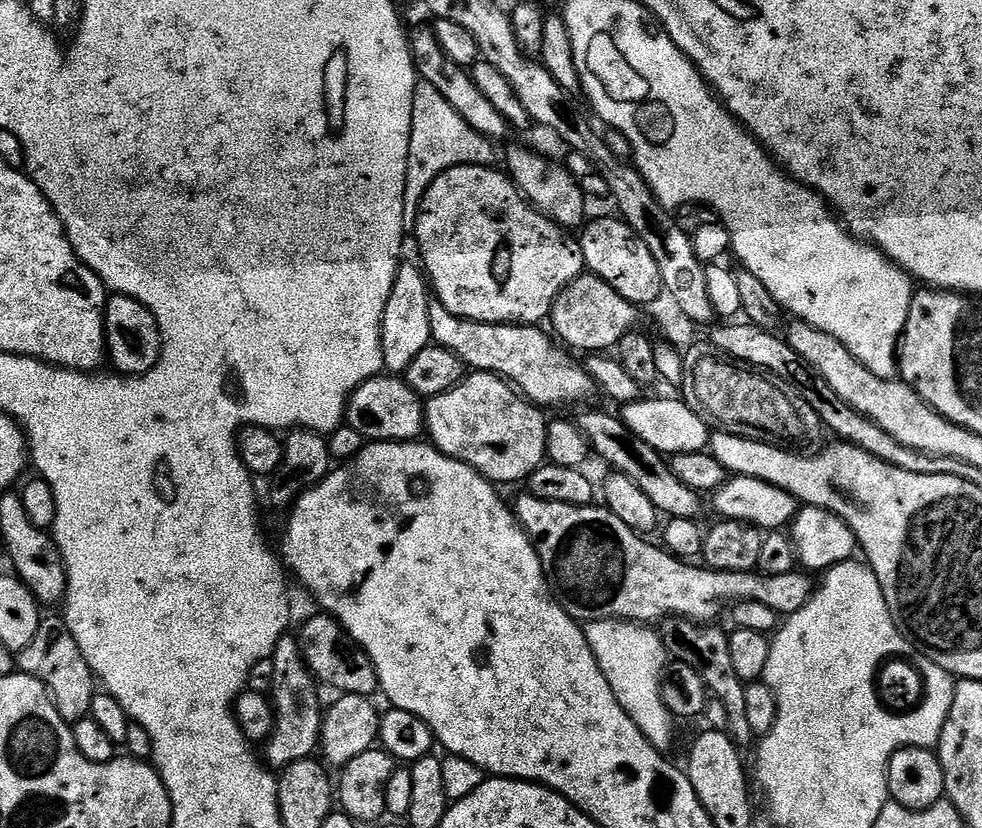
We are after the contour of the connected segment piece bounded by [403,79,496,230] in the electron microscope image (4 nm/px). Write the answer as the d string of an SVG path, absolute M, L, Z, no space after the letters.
M421 79L415 83L409 104L411 106L411 142L407 150L403 218L405 229L412 230L416 227L421 199L442 173L459 165L489 167L495 163L493 160L496 154L493 141L472 129L428 81Z

